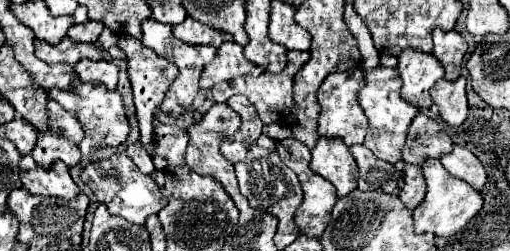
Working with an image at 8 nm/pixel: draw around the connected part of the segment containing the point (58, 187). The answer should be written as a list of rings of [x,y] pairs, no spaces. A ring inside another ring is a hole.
[[[31,155],[21,157],[19,161],[21,183],[33,195],[49,195],[73,199],[79,195],[79,187],[69,175],[69,167],[63,161],[55,161],[51,169],[43,169],[35,163]]]

